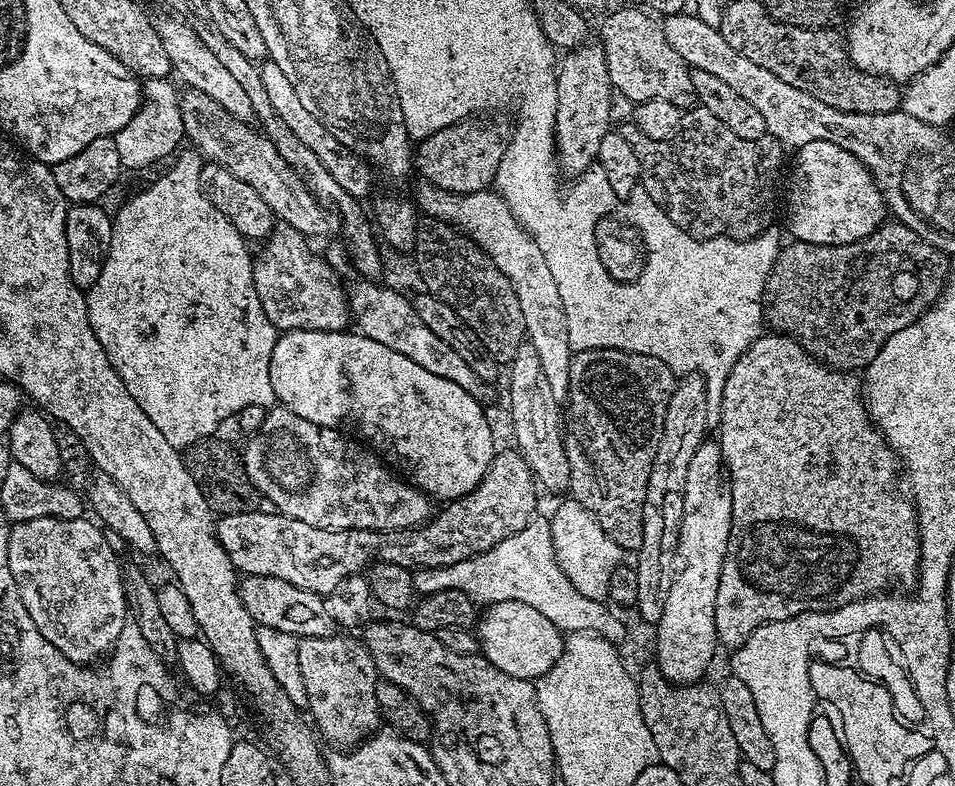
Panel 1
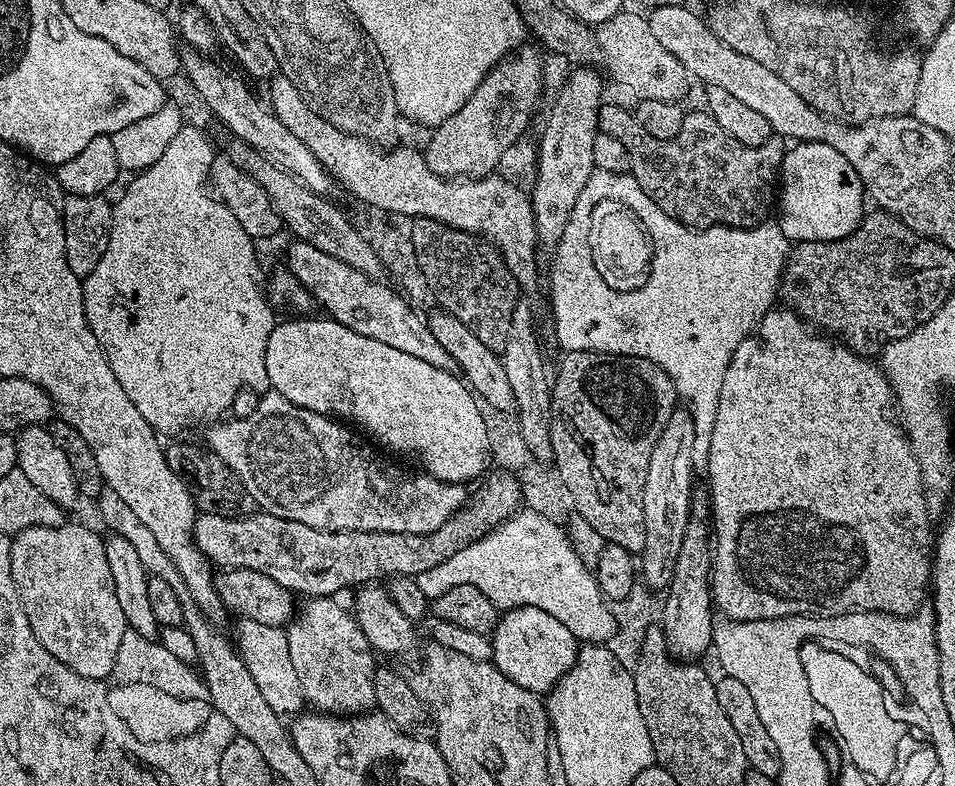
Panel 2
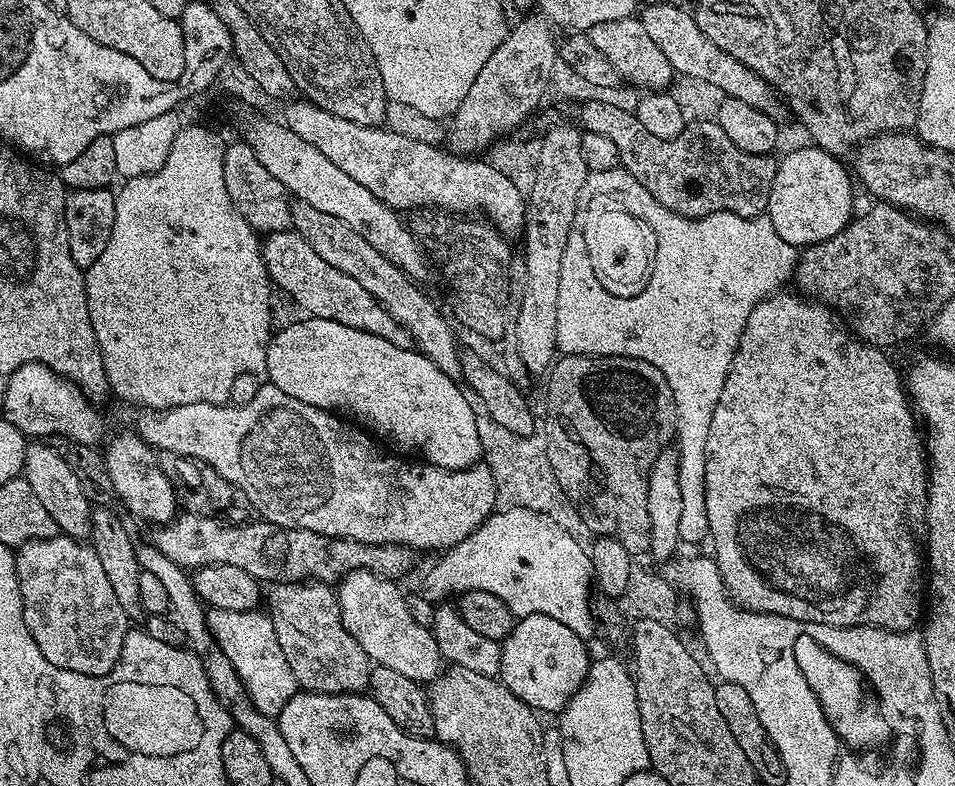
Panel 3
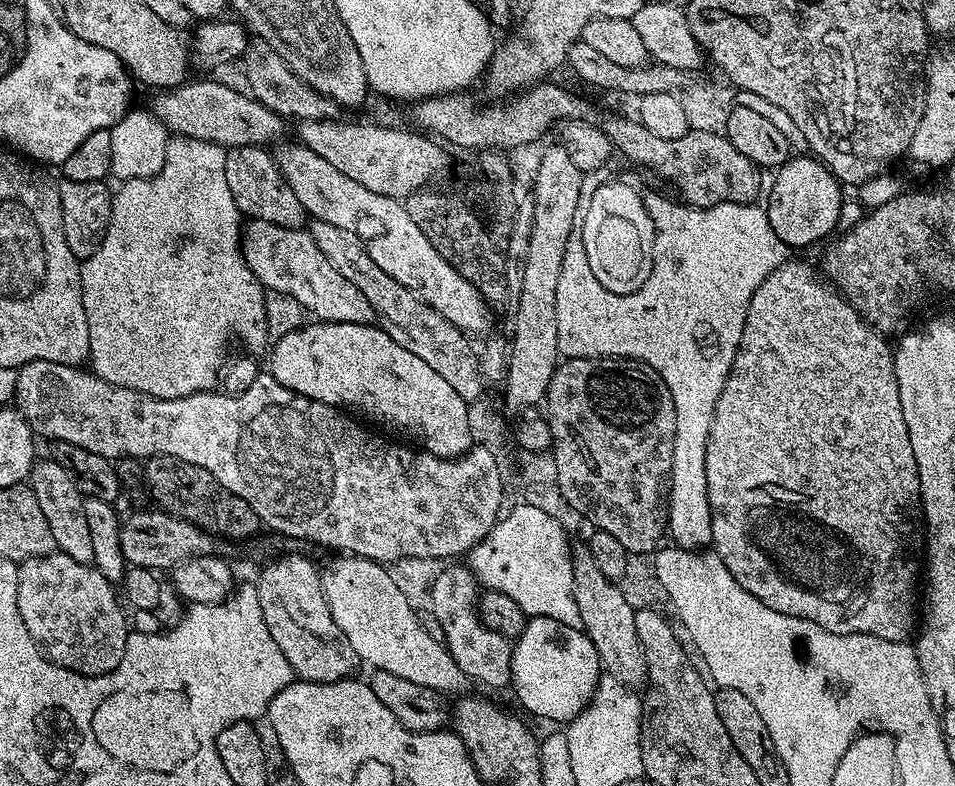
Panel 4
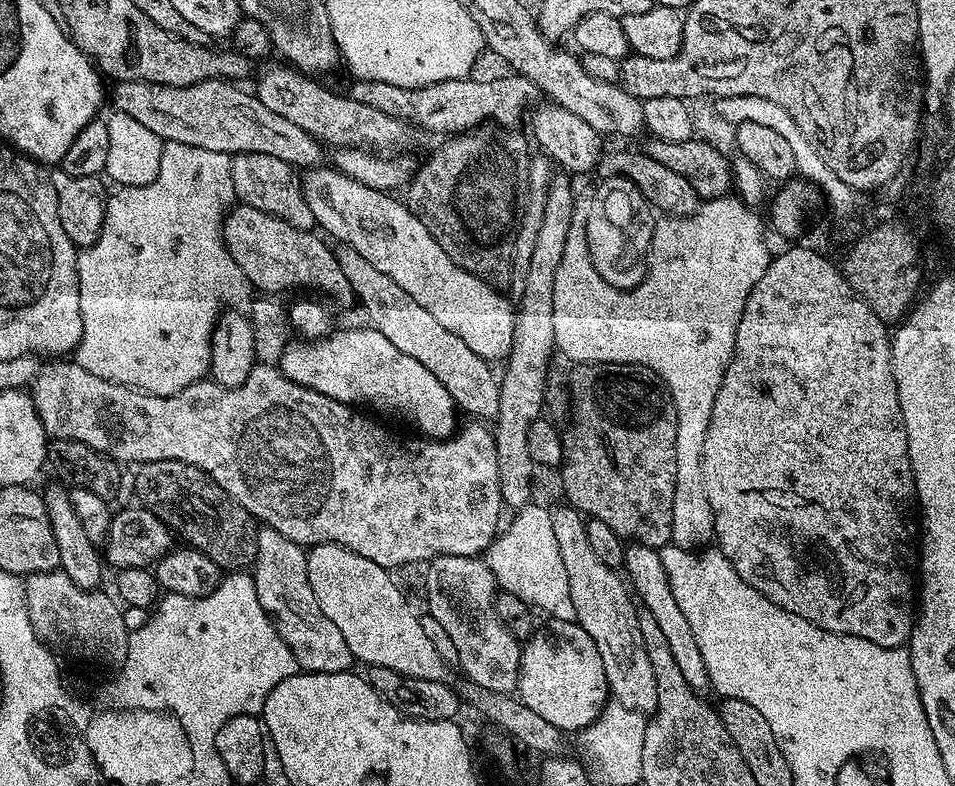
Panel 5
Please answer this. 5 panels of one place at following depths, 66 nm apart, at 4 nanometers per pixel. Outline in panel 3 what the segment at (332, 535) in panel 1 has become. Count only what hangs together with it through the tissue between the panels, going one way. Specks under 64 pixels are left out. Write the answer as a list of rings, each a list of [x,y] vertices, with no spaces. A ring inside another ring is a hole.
[[[184,512],[177,515],[176,519],[168,524],[159,525],[156,532],[150,537],[151,543],[170,562],[185,570],[205,568],[211,564],[225,564],[226,566],[238,566],[246,570],[255,580],[261,582],[283,582],[294,584],[297,582],[315,582],[317,584],[335,585],[343,580],[346,574],[366,570],[370,574],[378,574],[387,580],[403,581],[403,576],[412,568],[417,553],[410,548],[403,548],[400,544],[363,544],[353,540],[343,540],[333,536],[314,534],[314,530],[302,530],[301,528],[287,528],[272,524],[266,519],[256,518],[251,522],[229,522],[215,516],[199,516],[193,512]]]

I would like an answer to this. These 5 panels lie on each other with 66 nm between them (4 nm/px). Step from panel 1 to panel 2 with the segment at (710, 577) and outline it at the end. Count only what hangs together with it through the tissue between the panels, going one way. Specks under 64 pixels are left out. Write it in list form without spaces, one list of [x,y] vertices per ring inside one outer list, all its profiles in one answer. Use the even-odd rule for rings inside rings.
[[[693,499],[690,509],[688,529],[684,531],[682,550],[678,554],[672,582],[666,589],[668,597],[662,600],[662,627],[668,643],[668,652],[677,660],[696,662],[704,651],[712,648],[712,629],[714,619],[714,601],[712,598],[712,556],[710,555],[710,528],[707,521],[710,516],[710,504],[707,499]]]

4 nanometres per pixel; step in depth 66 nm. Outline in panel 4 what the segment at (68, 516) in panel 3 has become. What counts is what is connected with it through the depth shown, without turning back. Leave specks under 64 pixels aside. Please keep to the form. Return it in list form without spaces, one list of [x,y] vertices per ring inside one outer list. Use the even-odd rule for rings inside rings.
[[[40,458],[32,465],[32,473],[28,476],[27,483],[34,498],[38,498],[38,506],[46,517],[46,523],[50,525],[50,534],[54,534],[57,549],[74,558],[74,562],[92,564],[94,549],[90,539],[90,525],[86,522],[86,498],[78,490],[72,472],[66,470],[66,466],[62,466],[57,460]]]

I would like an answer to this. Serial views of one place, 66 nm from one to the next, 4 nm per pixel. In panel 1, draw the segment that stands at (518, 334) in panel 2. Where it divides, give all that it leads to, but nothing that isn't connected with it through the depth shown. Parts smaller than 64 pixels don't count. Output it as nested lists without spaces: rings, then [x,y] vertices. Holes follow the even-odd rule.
[[[527,342],[520,344],[507,368],[508,401],[506,401],[506,407],[512,412],[510,432],[516,435],[517,445],[515,444],[515,447],[530,466],[533,477],[541,489],[549,488],[547,491],[552,494],[567,493],[571,489],[570,458],[566,458],[566,446],[564,445],[565,429],[562,427],[562,404],[561,401],[554,398],[550,381],[542,371],[542,361],[538,358],[538,350],[534,350],[534,346]]]

